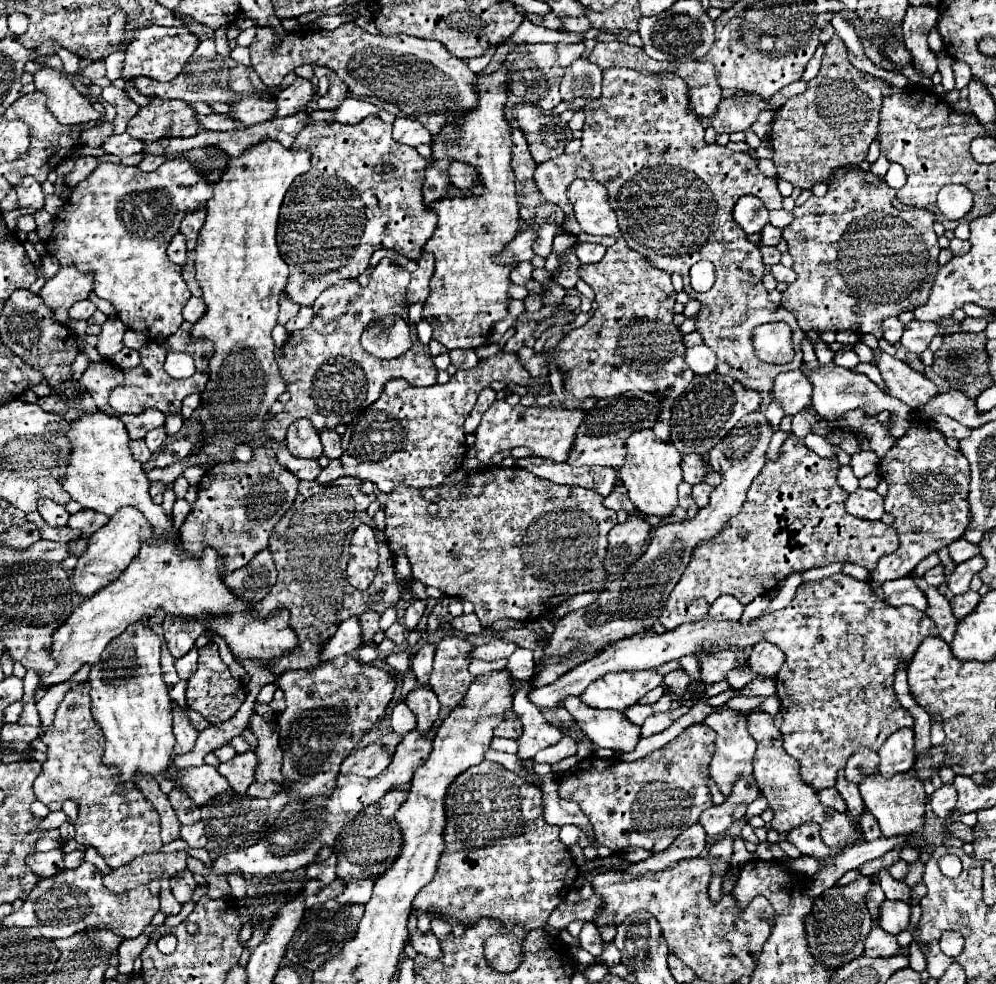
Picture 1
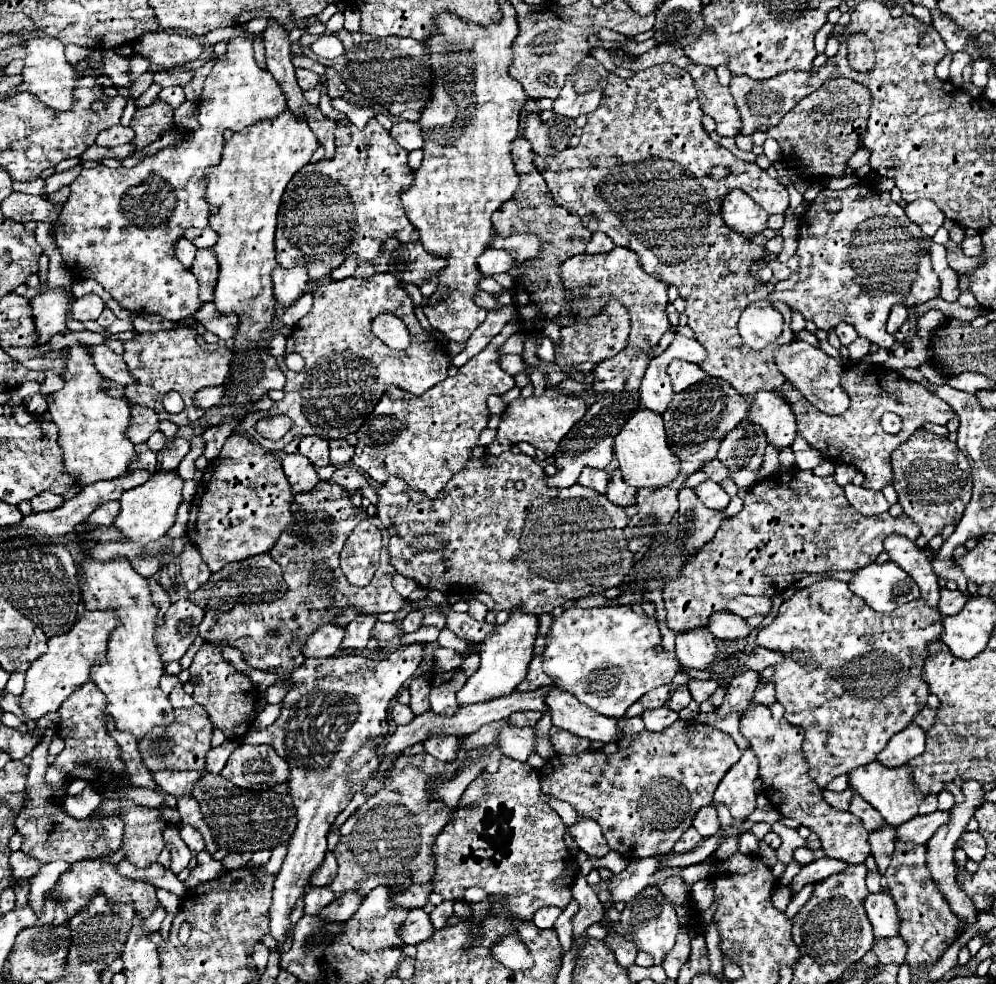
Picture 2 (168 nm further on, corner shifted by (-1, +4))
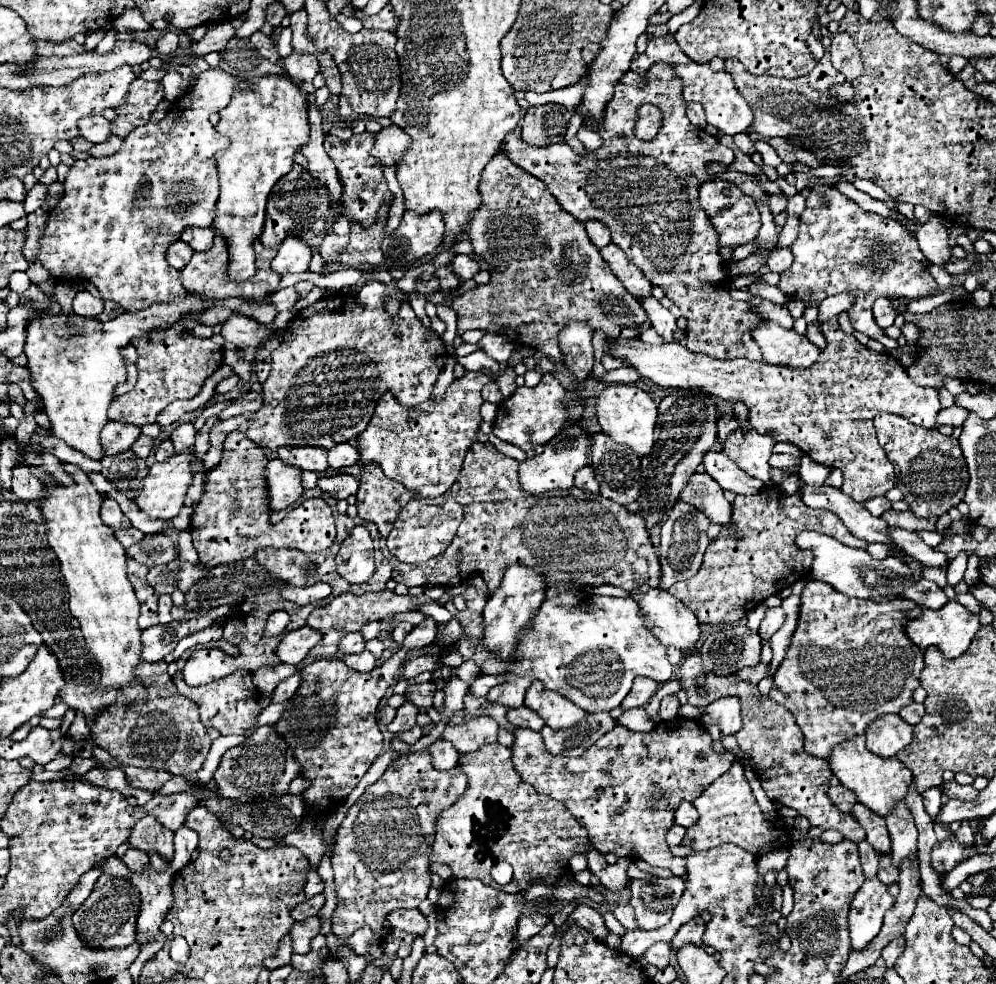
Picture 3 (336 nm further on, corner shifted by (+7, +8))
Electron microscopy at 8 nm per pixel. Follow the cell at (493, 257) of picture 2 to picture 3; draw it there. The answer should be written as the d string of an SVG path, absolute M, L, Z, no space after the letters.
M455 255L453 257L453 271L459 279L467 281L471 279L475 273L479 273L479 263L471 257L471 255Z

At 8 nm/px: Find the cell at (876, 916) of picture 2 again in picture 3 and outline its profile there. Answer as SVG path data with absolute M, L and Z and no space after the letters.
M867 879L857 891L849 909L849 937L853 949L863 949L873 941L883 925L883 915L893 907L895 899L877 879Z

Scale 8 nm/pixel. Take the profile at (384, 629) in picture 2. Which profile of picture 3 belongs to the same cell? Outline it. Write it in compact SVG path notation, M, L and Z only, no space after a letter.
M359 631L347 633L339 643L341 653L361 653L363 649L365 649L365 639L363 639L363 635Z

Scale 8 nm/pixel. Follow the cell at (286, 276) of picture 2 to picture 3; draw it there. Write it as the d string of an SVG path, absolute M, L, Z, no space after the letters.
M289 237L277 249L277 257L271 261L271 269L279 275L303 273L309 269L309 263L311 263L311 249L299 239Z

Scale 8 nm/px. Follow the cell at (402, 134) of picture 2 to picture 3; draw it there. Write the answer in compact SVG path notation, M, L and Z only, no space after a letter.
M387 125L377 133L375 147L371 153L377 159L381 159L383 165L393 165L397 159L403 157L403 153L409 149L411 143L413 143L411 137L401 127Z

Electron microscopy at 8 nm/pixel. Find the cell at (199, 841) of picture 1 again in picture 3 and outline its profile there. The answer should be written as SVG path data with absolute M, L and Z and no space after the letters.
M181 827L175 831L175 857L169 863L173 871L183 869L191 861L191 853L197 849L197 833L189 827Z

